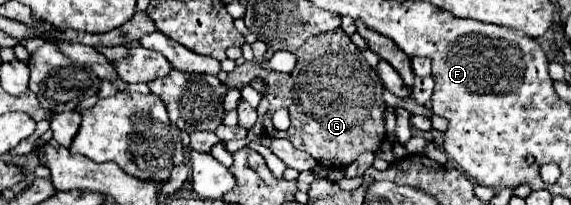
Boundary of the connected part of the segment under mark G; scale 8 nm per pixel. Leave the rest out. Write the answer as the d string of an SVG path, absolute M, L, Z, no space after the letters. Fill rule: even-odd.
M342 28L330 30L330 32L322 32L318 36L310 36L302 46L292 50L298 56L298 64L290 74L282 74L282 72L274 72L274 70L266 70L262 68L262 64L254 58L252 62L244 62L242 66L236 66L234 72L228 74L226 86L232 88L242 88L246 84L250 84L250 80L258 74L266 80L268 84L268 112L264 116L264 126L266 132L272 138L288 138L294 148L308 152L310 156L314 156L318 160L320 166L324 168L346 168L358 154L362 152L378 152L380 144L386 138L386 128L384 128L384 116L386 116L386 104L382 100L382 92L384 86L376 74L376 70L364 60L364 56L360 54L360 50L354 46L354 42L342 32ZM278 108L288 108L292 124L286 132L278 132L272 126L272 114Z

